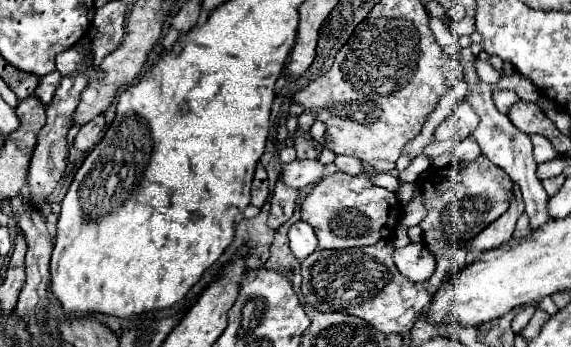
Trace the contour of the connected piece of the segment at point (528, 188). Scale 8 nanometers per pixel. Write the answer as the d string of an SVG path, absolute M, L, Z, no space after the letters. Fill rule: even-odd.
M477 79L477 83L471 83L467 87L467 101L475 107L475 111L479 113L479 127L473 131L473 137L477 139L483 155L497 167L501 167L513 183L517 183L521 187L521 193L523 193L523 201L525 201L525 213L529 215L529 221L531 221L531 227L537 229L541 227L543 223L547 223L551 217L549 213L545 213L545 205L547 205L547 193L541 185L541 181L537 179L535 175L535 167L537 163L533 161L533 146L528 135L521 133L519 129L515 129L509 121L507 115L499 113L497 107L493 105L493 99L491 99L491 85L485 85L481 83L481 79Z

